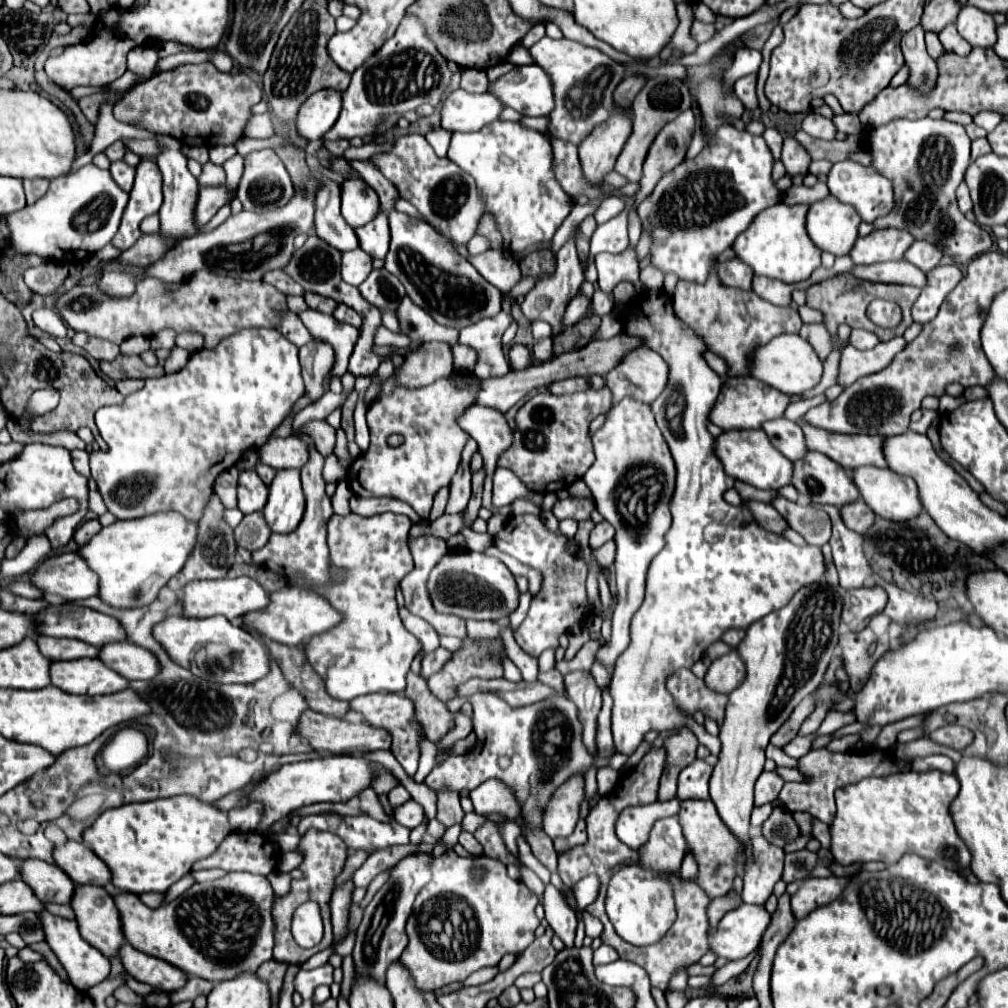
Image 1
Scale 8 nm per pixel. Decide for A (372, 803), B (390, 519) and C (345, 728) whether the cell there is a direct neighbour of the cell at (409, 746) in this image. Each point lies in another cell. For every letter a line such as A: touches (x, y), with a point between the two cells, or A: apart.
A: apart
B: touches (375, 692)
C: touches (382, 728)

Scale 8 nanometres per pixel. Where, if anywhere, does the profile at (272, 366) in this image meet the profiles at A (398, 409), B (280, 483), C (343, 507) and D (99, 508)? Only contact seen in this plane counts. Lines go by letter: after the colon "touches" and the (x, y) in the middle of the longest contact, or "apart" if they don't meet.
A: apart
B: apart
C: apart
D: touches (103, 500)

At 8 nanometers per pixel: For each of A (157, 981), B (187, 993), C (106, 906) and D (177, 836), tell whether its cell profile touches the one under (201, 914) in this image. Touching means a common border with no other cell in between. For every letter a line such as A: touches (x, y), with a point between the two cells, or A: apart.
A: touches (158, 958)
B: touches (202, 978)
C: touches (121, 918)
D: touches (132, 893)

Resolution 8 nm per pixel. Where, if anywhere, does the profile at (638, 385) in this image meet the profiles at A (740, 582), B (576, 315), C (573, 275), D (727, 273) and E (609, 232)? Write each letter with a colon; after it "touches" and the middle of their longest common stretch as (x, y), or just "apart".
A: touches (668, 370)
B: apart
C: apart
D: apart
E: apart

